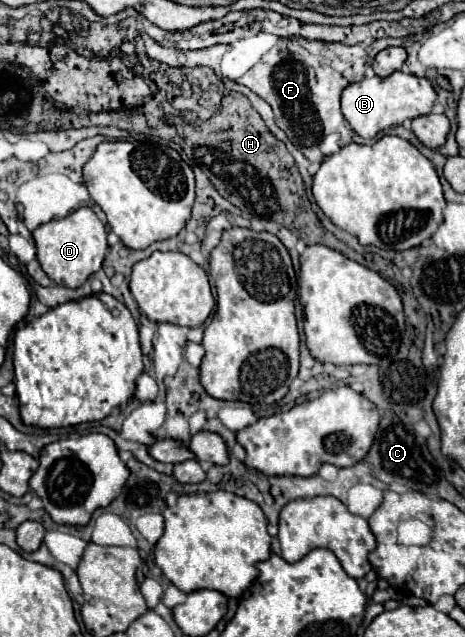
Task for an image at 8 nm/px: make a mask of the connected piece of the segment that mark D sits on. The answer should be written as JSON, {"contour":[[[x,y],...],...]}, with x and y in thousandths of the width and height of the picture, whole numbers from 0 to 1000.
{"contour":[[[174,325],[135,344],[114,344],[97,353],[84,353],[71,363],[71,375],[80,388],[80,410],[88,413],[92,425],[114,444],[135,444],[148,454],[174,451],[191,438],[191,432],[217,422],[226,394],[234,388],[226,353],[213,347],[196,325]]]}

